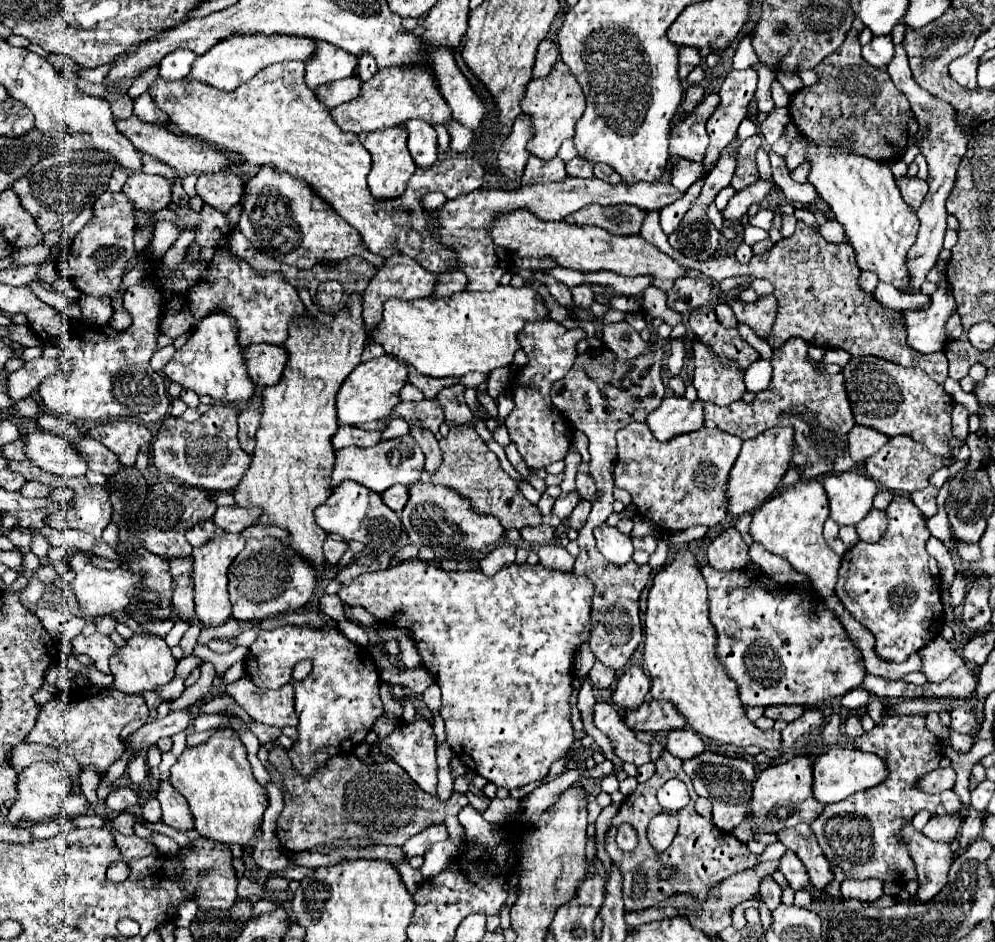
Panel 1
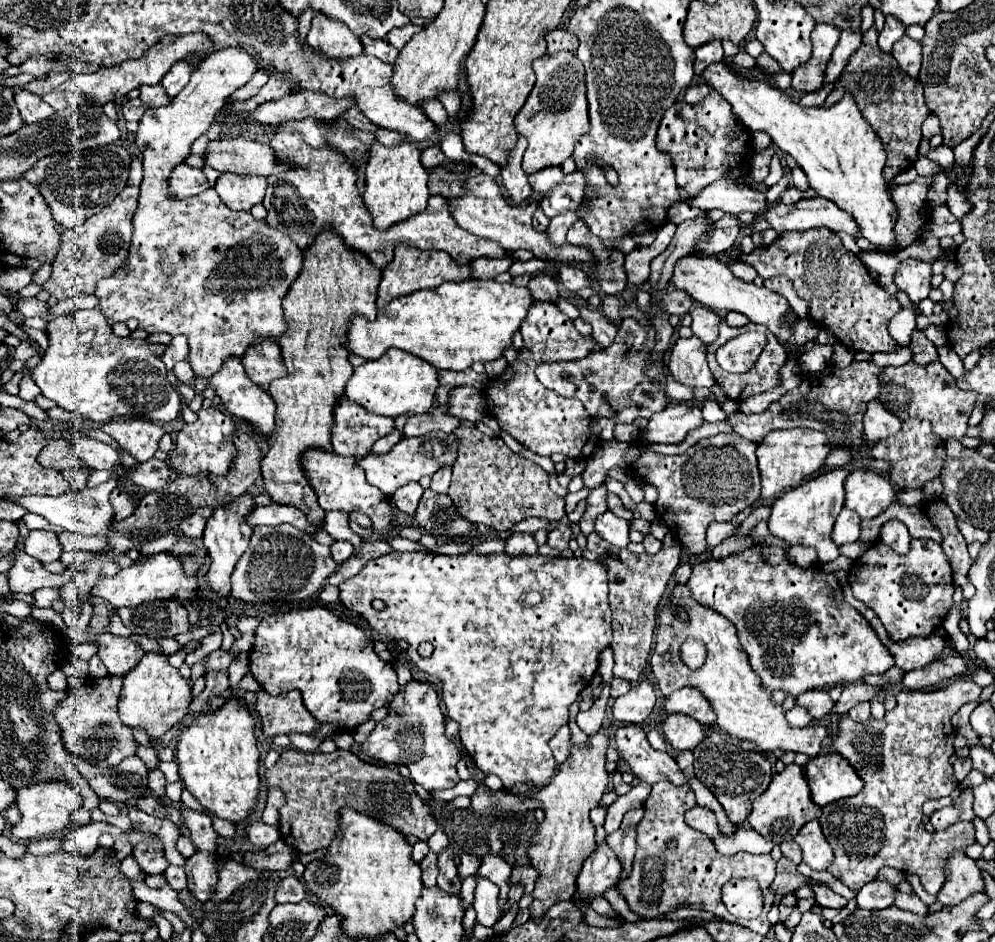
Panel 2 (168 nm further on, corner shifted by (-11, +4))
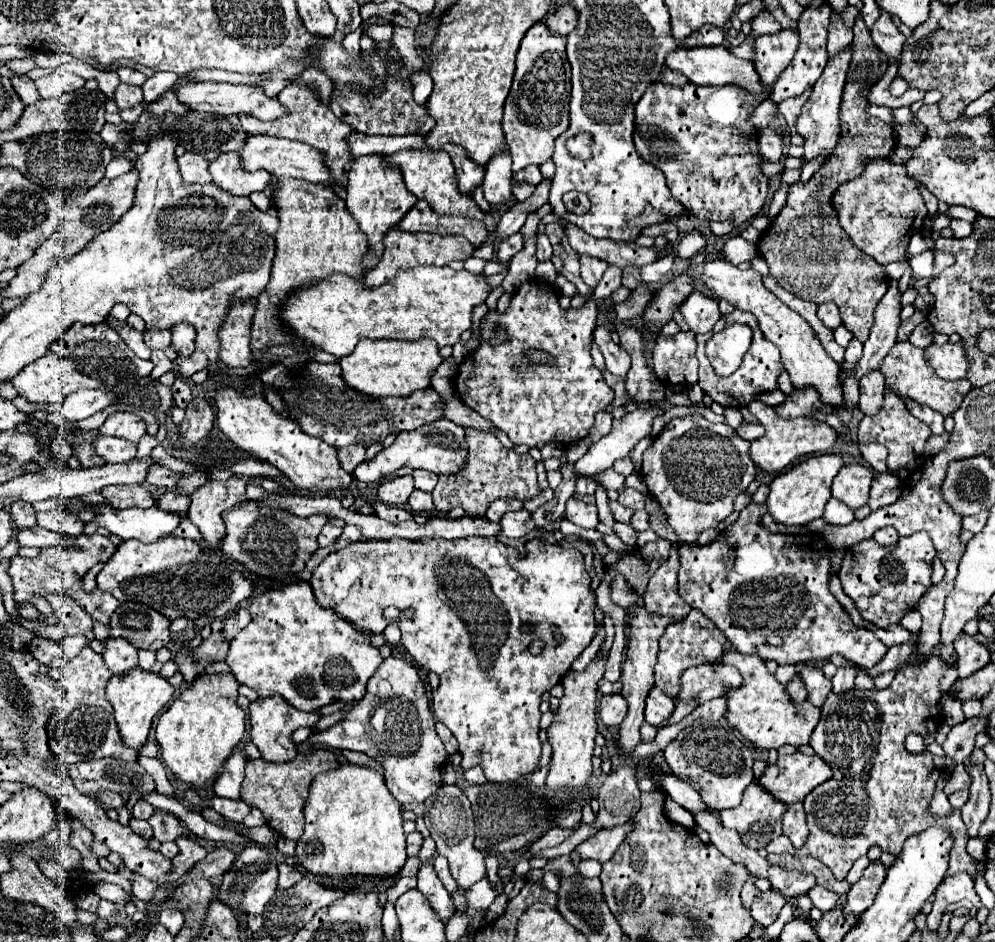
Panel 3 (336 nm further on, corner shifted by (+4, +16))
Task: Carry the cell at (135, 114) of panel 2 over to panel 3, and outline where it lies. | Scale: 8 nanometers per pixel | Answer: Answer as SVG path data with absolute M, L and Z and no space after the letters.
M120 84L116 88L116 104L118 104L120 110L142 104L142 88L130 86L130 84Z

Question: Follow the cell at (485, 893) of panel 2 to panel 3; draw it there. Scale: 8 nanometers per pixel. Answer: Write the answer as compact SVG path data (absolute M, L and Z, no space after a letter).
M442 784L436 790L436 796L430 796L424 802L424 822L426 822L426 828L430 830L432 840L436 842L438 854L448 858L450 872L456 878L458 886L470 888L478 880L486 878L484 854L474 848L474 816L472 816L472 808L468 804L468 798L460 792L460 788Z

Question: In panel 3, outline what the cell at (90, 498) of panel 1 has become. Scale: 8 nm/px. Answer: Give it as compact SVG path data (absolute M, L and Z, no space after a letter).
M108 486L102 490L102 496L112 508L152 508L156 504L144 486Z

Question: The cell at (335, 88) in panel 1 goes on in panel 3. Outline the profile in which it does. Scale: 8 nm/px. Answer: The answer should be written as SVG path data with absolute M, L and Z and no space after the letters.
M190 82L190 84L182 84L180 88L176 88L176 98L190 110L210 112L210 114L220 114L220 116L248 114L260 120L276 120L278 116L284 114L284 108L280 106L278 98L268 100L260 92L260 88L250 88L250 86L234 86L234 84L218 84L218 82L198 82L198 84Z

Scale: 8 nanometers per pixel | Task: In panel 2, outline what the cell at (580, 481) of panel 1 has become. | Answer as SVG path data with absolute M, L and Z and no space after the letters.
M609 492L609 494L607 494L607 504L609 504L609 510L611 510L615 516L619 516L619 518L623 518L623 520L627 520L627 522L633 520L633 512L623 506L623 502L621 502L621 498L619 498L617 494L611 494L611 492Z

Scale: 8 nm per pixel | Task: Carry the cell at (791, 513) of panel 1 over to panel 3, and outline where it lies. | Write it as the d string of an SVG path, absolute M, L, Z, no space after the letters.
M822 454L812 456L796 464L784 474L778 474L770 484L770 496L766 500L770 516L786 526L800 526L806 522L812 522L816 518L822 518L826 502L830 500L830 486L832 478L838 474L838 470L844 466L842 456L838 454Z

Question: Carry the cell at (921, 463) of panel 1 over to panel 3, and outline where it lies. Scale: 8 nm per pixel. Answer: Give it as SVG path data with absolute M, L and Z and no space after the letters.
M884 390L884 404L880 408L878 414L874 416L864 416L860 426L858 426L858 444L868 444L868 442L878 442L884 444L888 450L888 468L890 470L900 470L904 468L910 460L918 458L924 450L924 444L930 436L930 428L926 424L922 424L918 418L914 418L908 408L904 406L904 402L890 390Z

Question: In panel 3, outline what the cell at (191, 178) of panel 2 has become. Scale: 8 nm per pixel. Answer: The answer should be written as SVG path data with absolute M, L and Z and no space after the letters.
M186 152L178 158L178 166L180 166L180 174L182 174L184 182L198 182L198 184L212 182L208 164L210 162L196 152Z

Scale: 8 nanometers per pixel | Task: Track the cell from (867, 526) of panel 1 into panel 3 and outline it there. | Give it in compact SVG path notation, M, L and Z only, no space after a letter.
M888 526L888 528L880 528L880 530L876 530L876 534L874 534L874 540L876 540L878 544L882 544L882 546L896 544L898 538L900 538L900 536L898 536L896 528L892 528L892 526Z

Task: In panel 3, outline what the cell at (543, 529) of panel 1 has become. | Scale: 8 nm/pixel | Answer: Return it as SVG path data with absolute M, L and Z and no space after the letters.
M494 500L490 506L488 506L488 512L486 512L486 518L490 522L500 522L500 518L506 514L506 512L512 512L512 510L520 510L522 508L522 502L520 500Z

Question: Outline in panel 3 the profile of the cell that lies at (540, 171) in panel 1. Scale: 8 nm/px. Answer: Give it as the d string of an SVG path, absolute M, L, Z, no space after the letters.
M528 166L528 168L520 170L520 172L516 172L514 178L516 178L518 182L530 182L530 184L534 184L534 186L538 186L538 184L542 182L542 174L540 174L540 168L538 168L538 166Z

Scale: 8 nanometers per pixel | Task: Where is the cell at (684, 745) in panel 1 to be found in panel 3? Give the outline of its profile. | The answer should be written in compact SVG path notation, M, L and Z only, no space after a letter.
M654 686L646 698L646 722L652 726L664 724L664 720L668 720L668 714L672 714L672 708L674 700L666 696L658 686Z

